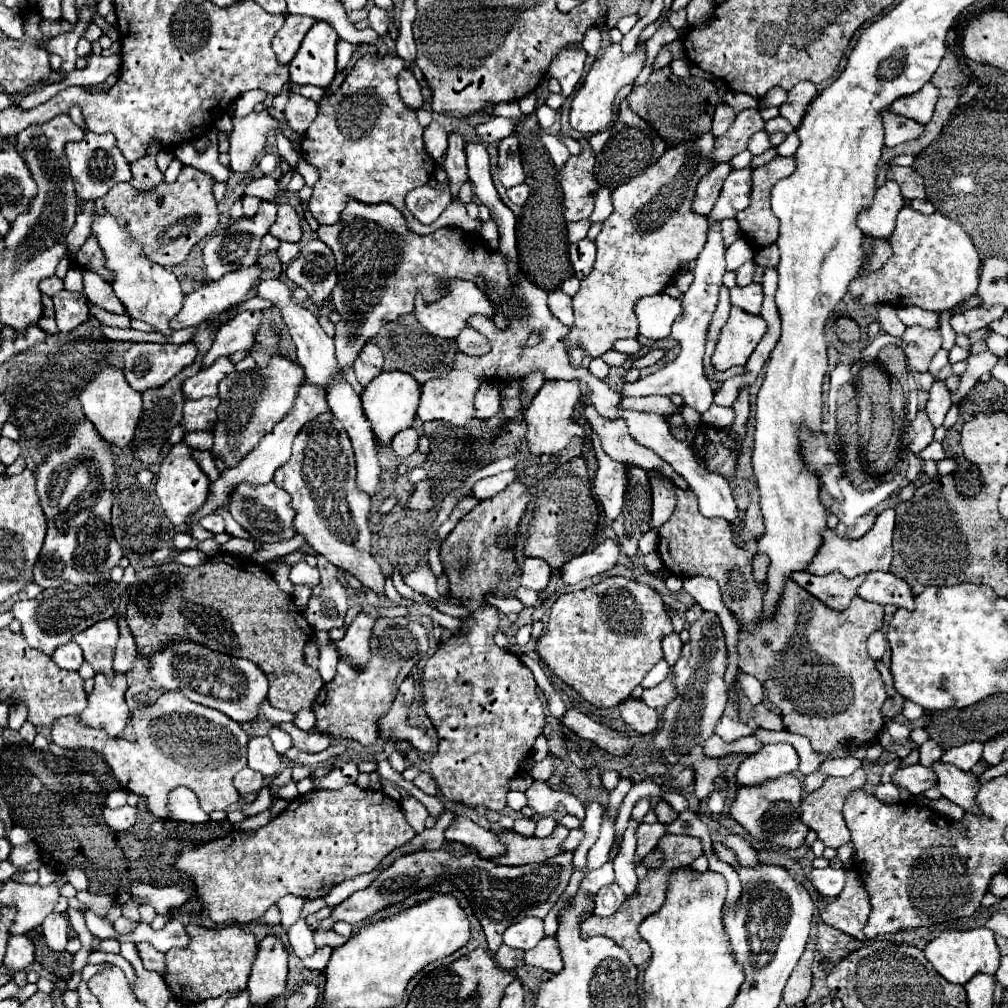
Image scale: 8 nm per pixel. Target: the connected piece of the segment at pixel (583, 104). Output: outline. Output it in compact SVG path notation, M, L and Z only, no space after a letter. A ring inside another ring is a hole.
M638 41L632 53L624 53L620 43L610 43L604 53L590 67L582 87L576 91L570 107L570 125L580 133L598 133L606 129L614 119L614 97L616 91L628 83L632 83L646 65L646 43Z

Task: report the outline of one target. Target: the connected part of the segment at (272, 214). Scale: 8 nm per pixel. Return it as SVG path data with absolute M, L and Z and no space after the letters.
M260 201L260 209L256 211L254 217L250 217L248 221L236 221L228 229L210 237L210 241L204 247L204 265L206 265L208 279L220 279L228 271L234 271L242 265L252 265L252 263L258 261L260 239L262 239L264 233L268 233L272 221L276 219L276 209L278 209L276 203Z

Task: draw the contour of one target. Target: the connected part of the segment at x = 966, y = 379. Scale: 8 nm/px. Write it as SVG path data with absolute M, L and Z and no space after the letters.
M984 351L984 353L978 353L978 355L970 355L968 357L968 369L964 371L964 375L960 377L960 391L958 393L952 393L952 403L960 401L960 397L964 397L976 383L976 379L984 373L990 373L992 367L998 363L998 357Z

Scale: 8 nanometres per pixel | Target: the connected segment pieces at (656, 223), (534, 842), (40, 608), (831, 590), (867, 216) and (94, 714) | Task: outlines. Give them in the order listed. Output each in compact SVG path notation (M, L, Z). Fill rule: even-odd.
M704 133L692 141L686 141L682 145L670 147L664 151L664 155L652 163L640 177L628 181L626 185L620 185L612 191L612 203L614 211L604 221L602 231L596 237L596 263L588 277L582 279L578 293L574 295L574 325L570 329L568 341L568 357L572 365L580 367L584 357L600 357L608 349L612 349L614 341L618 339L634 339L638 333L638 319L634 313L634 305L648 295L662 293L668 285L674 283L676 273L682 269L680 265L692 265L696 257L700 255L700 249L706 241L704 225L708 225L708 219L704 215L692 213L692 197L696 195L698 181L714 169L714 163L710 155L714 153L714 133Z
M560 823L554 827L552 835L548 835L544 839L522 837L514 831L500 831L500 833L496 833L496 837L500 837L500 841L504 841L504 845L508 845L508 853L504 853L502 857L492 857L488 861L496 863L496 865L508 865L508 867L544 861L548 857L554 857L554 855L562 853L560 845L566 841L568 833L570 831Z
M132 565L124 569L124 577L120 583L114 581L102 581L96 585L60 585L56 589L44 589L38 599L32 601L18 601L10 607L10 613L14 619L22 623L22 635L26 637L28 645L34 649L40 649L42 653L50 655L56 647L68 643L74 633L84 631L86 627L94 625L96 621L110 619L116 615L118 609L118 597L122 595L124 587L132 585L136 577L136 571Z
M808 571L792 575L792 579L802 589L812 593L818 601L822 601L830 609L838 609L838 611L848 609L850 601L858 595L858 587L862 585L864 577L866 575L846 579L840 573L830 573L830 575L824 575L824 577L816 577L816 575L808 573Z
M884 181L884 185L876 189L872 205L860 211L858 227L862 229L862 233L868 233L872 237L888 237L894 231L896 213L902 207L904 199L896 181Z
M116 673L112 683L108 683L104 675L96 675L94 679L96 683L88 695L88 707L80 713L80 723L104 729L110 737L118 737L130 715L124 701L124 691L128 687L126 675Z

